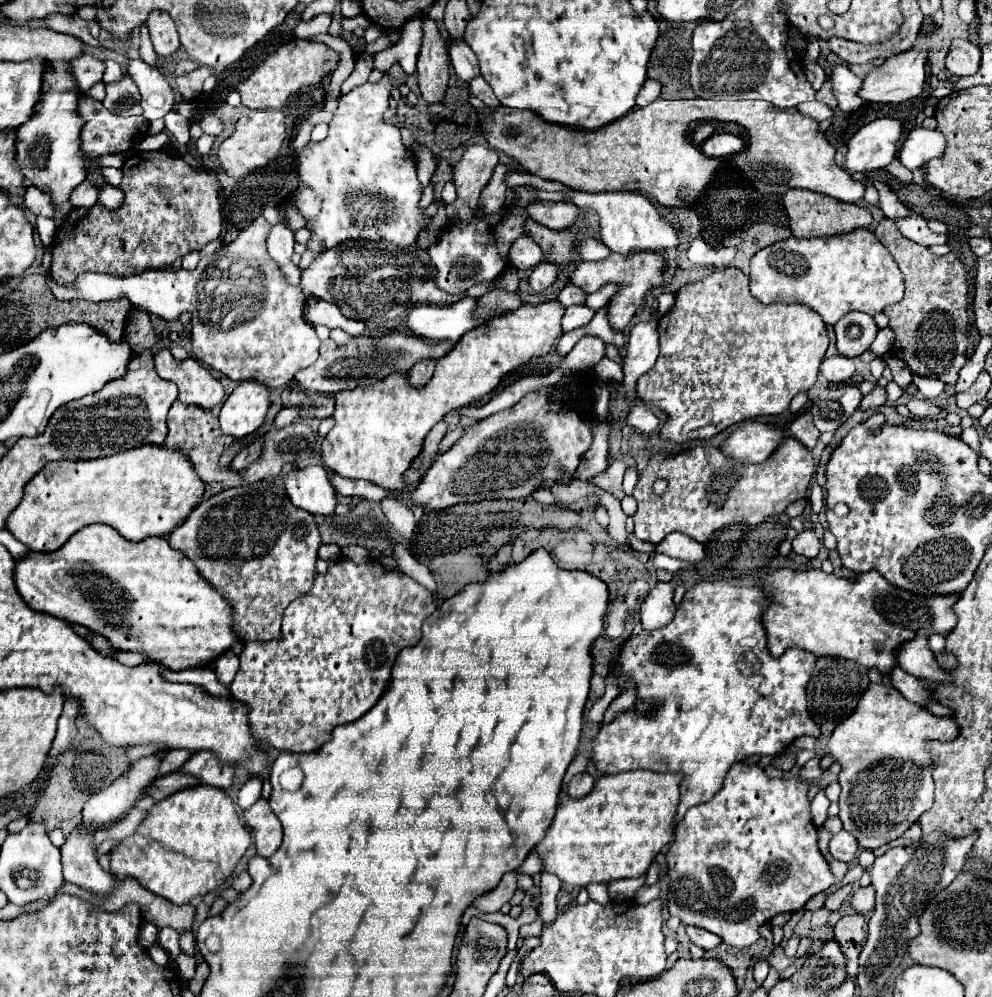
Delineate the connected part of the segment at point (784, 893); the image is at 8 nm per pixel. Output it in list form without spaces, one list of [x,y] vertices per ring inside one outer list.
[[[735,763],[729,769],[729,775],[725,777],[725,787],[707,803],[701,803],[699,807],[691,807],[685,817],[679,821],[675,829],[675,841],[671,843],[667,851],[667,875],[669,875],[669,895],[667,895],[667,909],[671,915],[677,915],[685,925],[697,925],[701,929],[707,929],[723,939],[723,943],[731,947],[749,947],[753,945],[761,935],[759,927],[769,923],[775,915],[779,913],[793,913],[799,911],[813,895],[829,889],[835,883],[835,877],[829,869],[827,859],[821,855],[819,845],[817,845],[817,827],[811,823],[811,799],[807,797],[809,785],[801,779],[771,779],[765,775],[763,767],[759,765],[749,765],[749,763]]]

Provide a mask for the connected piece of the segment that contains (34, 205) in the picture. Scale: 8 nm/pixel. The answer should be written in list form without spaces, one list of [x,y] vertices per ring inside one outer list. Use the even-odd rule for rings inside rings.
[[[29,187],[25,193],[25,207],[33,213],[33,215],[43,215],[43,217],[55,217],[55,207],[53,207],[53,199],[49,193],[41,191],[39,187]]]

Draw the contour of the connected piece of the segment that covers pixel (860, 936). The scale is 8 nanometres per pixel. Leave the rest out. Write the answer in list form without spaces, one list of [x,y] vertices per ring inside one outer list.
[[[849,913],[839,919],[835,925],[835,941],[839,943],[845,961],[847,961],[847,973],[857,975],[859,973],[859,953],[865,943],[865,919],[861,913]]]

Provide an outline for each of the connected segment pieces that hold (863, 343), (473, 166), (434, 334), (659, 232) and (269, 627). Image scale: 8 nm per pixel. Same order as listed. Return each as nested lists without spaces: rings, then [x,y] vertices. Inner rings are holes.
[[[849,313],[841,317],[835,325],[835,335],[837,335],[837,351],[843,357],[859,357],[865,353],[871,343],[875,341],[879,327],[875,325],[873,317],[867,313]]]
[[[471,145],[453,167],[453,181],[457,187],[457,201],[445,205],[449,219],[469,219],[477,211],[481,189],[489,183],[499,153],[485,145]]]
[[[465,297],[457,303],[443,305],[443,307],[437,307],[437,305],[415,307],[407,315],[405,327],[419,337],[459,341],[467,331],[471,331],[473,327],[477,327],[489,319],[489,317],[477,319],[473,315],[475,303],[477,303],[477,299]]]
[[[569,191],[569,201],[581,209],[595,209],[601,223],[601,241],[615,253],[629,255],[633,251],[665,251],[679,245],[677,229],[663,217],[663,213],[643,193],[615,191],[615,193],[583,193]]]
[[[263,479],[263,481],[257,481],[253,485],[245,485],[245,487],[233,487],[233,489],[225,489],[217,495],[211,495],[207,501],[203,499],[191,513],[189,513],[189,519],[185,519],[169,537],[169,545],[177,551],[181,551],[185,557],[189,557],[195,567],[199,569],[199,573],[205,577],[207,583],[211,583],[221,595],[223,599],[231,605],[233,609],[233,621],[231,623],[231,629],[233,633],[243,641],[243,643],[249,643],[249,641],[273,641],[273,639],[281,639],[281,617],[283,617],[283,611],[287,609],[287,605],[297,599],[299,595],[303,595],[305,591],[309,591],[313,587],[313,581],[315,581],[315,575],[317,575],[317,569],[315,569],[315,563],[317,563],[317,551],[321,547],[321,537],[319,537],[319,529],[317,529],[317,523],[315,523],[315,517],[309,515],[307,511],[301,511],[299,507],[295,507],[289,497],[285,495],[285,487],[281,483],[275,483],[275,479]]]

